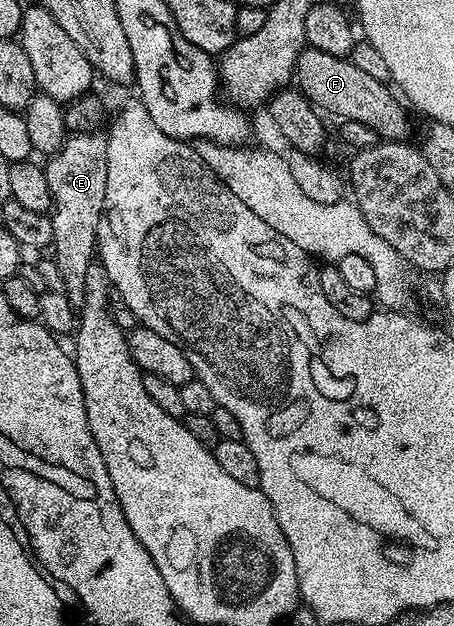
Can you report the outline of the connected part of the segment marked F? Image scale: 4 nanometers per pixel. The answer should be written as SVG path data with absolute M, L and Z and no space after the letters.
M305 46L296 62L294 83L313 107L337 115L337 120L362 121L362 125L374 129L376 136L384 141L404 141L409 138L408 134L412 131L412 123L408 120L409 108L397 98L388 83L379 83L374 81L374 77L362 73L351 58L334 57L330 53L322 53L322 49Z

